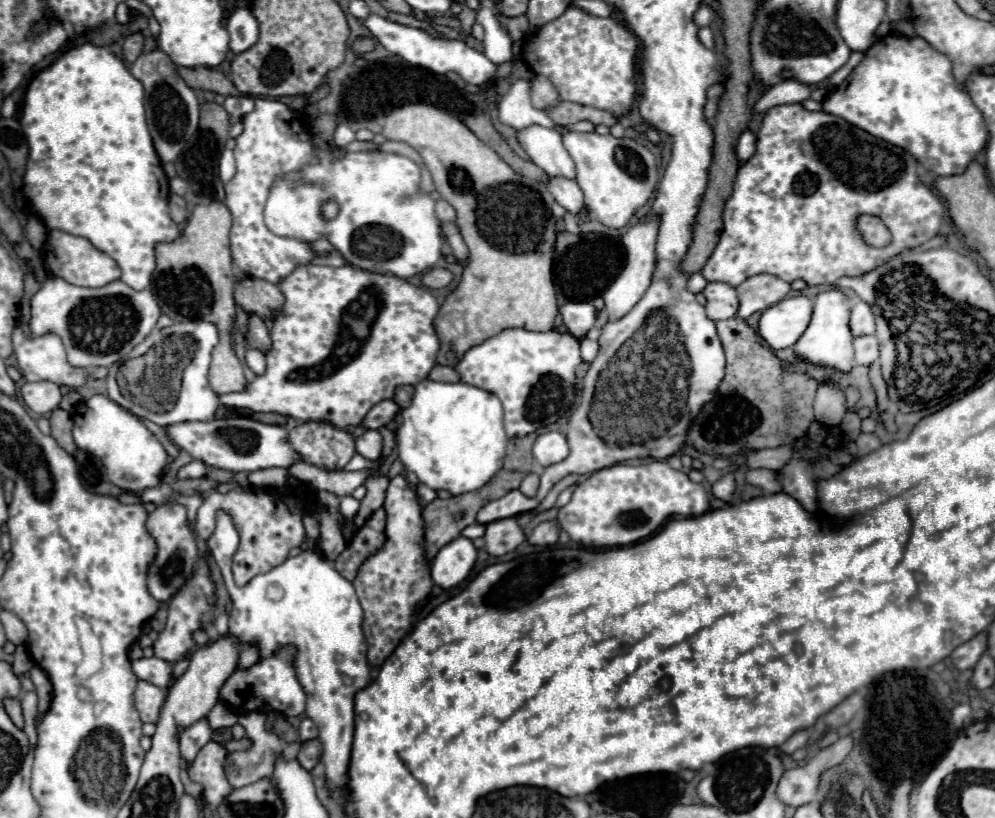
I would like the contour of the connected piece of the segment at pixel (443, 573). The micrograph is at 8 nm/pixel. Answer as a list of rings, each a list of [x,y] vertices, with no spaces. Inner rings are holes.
[[[458,536],[434,556],[434,562],[430,566],[432,580],[442,588],[452,588],[470,574],[474,562],[476,562],[476,548],[472,540]]]

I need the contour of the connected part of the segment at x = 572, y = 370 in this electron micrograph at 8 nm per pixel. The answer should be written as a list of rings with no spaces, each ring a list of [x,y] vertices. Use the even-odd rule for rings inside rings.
[[[522,328],[500,334],[470,348],[456,364],[462,382],[496,394],[504,406],[506,434],[526,436],[554,424],[576,402],[576,368],[582,364],[580,342],[568,332],[528,332]]]

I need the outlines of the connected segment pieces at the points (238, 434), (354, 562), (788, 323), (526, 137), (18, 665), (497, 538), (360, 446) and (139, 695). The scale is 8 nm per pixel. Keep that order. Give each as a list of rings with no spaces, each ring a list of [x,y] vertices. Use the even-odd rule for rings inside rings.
[[[220,418],[212,422],[184,422],[164,428],[170,440],[202,460],[206,466],[230,470],[230,472],[254,472],[264,468],[290,468],[302,456],[288,440],[288,430],[282,426],[268,426],[252,418]]]
[[[380,508],[366,520],[366,524],[358,530],[350,546],[338,556],[334,566],[346,580],[354,580],[358,566],[372,552],[376,552],[380,544],[384,544],[384,524],[386,524],[386,516],[384,516],[384,510]]]
[[[790,296],[764,310],[758,334],[772,350],[788,348],[798,342],[810,324],[814,302],[808,296]]]
[[[530,126],[518,132],[518,142],[530,156],[530,160],[540,166],[548,176],[576,178],[576,168],[572,158],[562,146],[562,136],[568,128],[548,130],[542,126]]]
[[[16,646],[14,662],[12,662],[14,674],[16,676],[22,676],[22,674],[26,674],[32,668],[34,668],[34,660],[32,660],[32,656],[28,656],[28,648],[26,646]]]
[[[504,518],[492,524],[486,524],[486,534],[484,534],[486,546],[484,548],[490,556],[504,556],[516,550],[516,546],[522,540],[524,540],[524,532],[516,524],[516,518]]]
[[[366,430],[356,438],[356,452],[366,460],[378,460],[382,454],[382,436],[376,430]]]
[[[138,680],[136,692],[134,692],[134,704],[136,704],[136,710],[140,712],[142,722],[156,724],[160,718],[160,710],[164,706],[164,702],[166,702],[166,690],[164,688],[158,688],[150,682]]]

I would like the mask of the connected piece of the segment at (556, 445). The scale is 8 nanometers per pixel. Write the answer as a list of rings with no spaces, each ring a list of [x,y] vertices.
[[[560,432],[540,434],[534,442],[534,448],[532,448],[532,454],[534,454],[536,462],[544,468],[562,462],[568,456],[568,452],[570,452],[570,448],[568,448],[566,436],[560,434]]]

